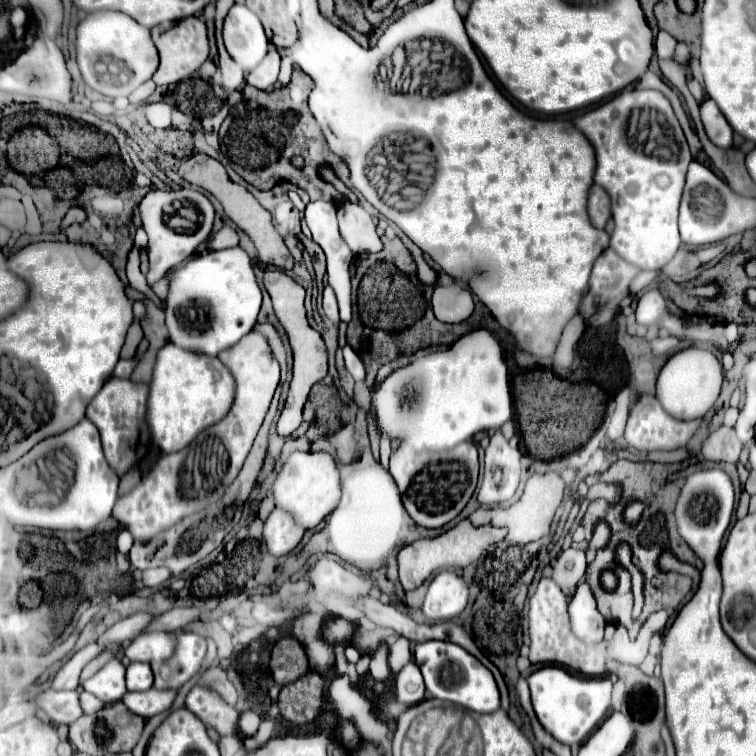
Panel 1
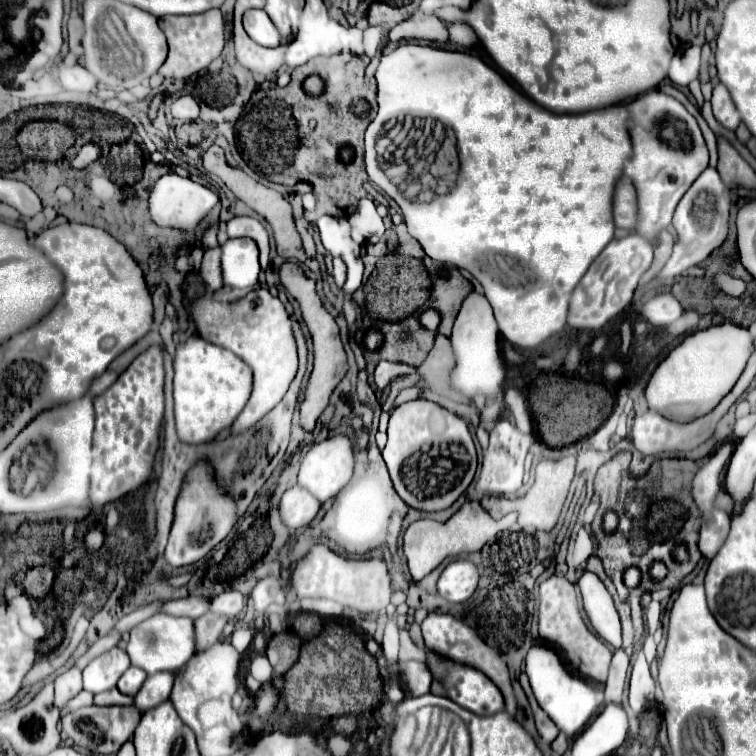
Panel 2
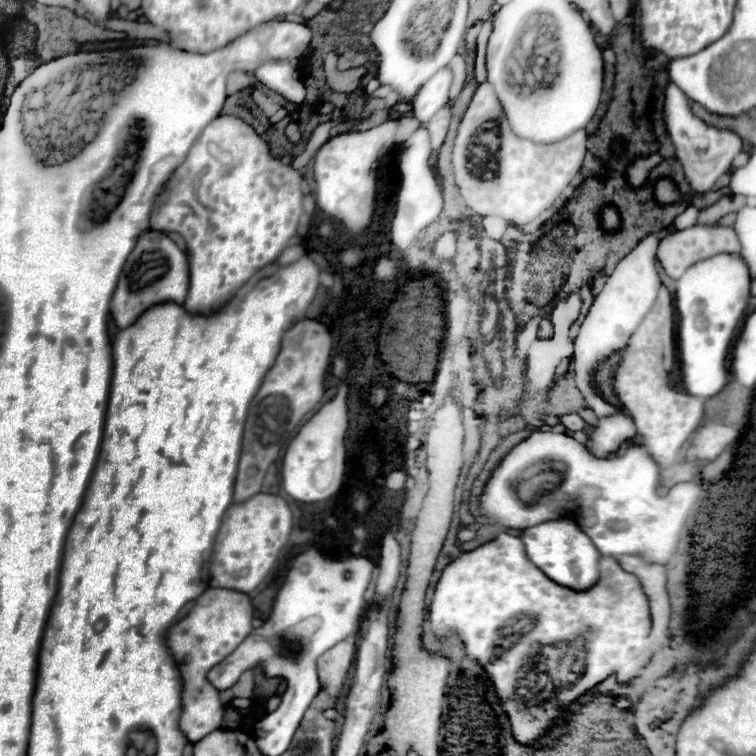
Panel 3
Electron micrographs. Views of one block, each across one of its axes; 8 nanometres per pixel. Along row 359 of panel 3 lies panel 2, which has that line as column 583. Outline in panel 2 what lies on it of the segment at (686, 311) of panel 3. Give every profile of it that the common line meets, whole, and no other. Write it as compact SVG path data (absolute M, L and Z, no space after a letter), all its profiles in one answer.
M532 646L526 656L526 674L530 678L532 692L544 712L548 712L550 720L564 732L566 736L574 738L578 732L584 730L584 726L598 714L598 710L604 704L604 688L584 680L570 676L566 668L560 664L560 658L554 650L544 646Z

